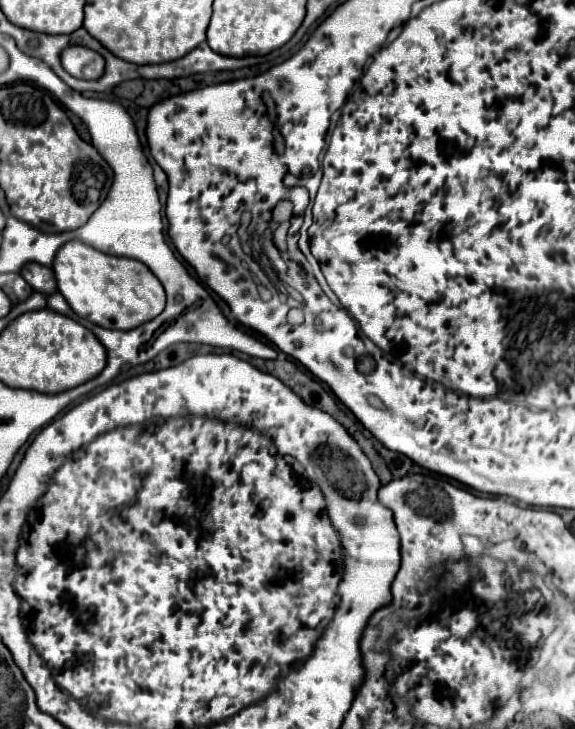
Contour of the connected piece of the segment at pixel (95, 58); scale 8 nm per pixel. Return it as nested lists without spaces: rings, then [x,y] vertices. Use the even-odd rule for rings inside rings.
[[[67,46],[61,52],[63,68],[79,80],[99,80],[105,74],[105,58],[85,46]]]

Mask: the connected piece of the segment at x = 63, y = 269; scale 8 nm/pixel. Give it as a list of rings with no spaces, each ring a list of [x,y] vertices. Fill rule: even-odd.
[[[69,240],[63,244],[57,250],[51,268],[55,274],[57,290],[63,294],[71,310],[97,326],[131,330],[161,314],[161,308],[165,306],[165,290],[157,276],[143,262],[109,256],[83,244],[81,240]]]

